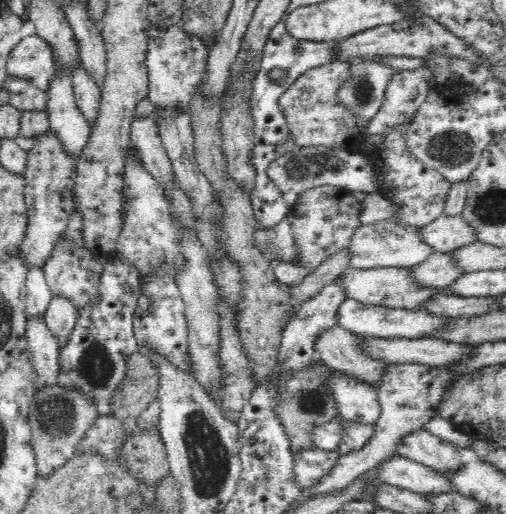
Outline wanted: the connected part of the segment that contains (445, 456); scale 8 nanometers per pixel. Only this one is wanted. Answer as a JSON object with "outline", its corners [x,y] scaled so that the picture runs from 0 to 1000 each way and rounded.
{"outline":[[[840,831],[798,848],[794,862],[787,864],[785,883],[836,901],[872,922],[901,916],[915,899],[905,868],[852,844]]]}

